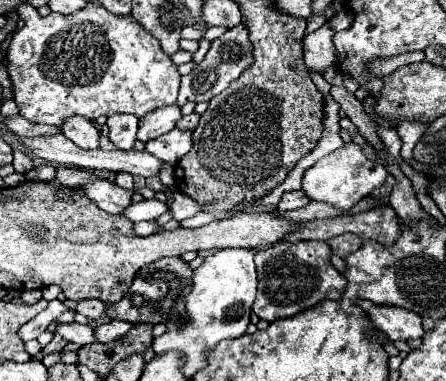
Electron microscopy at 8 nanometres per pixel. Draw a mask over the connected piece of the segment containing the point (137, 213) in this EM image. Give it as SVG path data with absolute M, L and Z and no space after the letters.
M153 198L153 200L143 200L137 204L131 204L131 208L127 208L127 212L123 216L127 216L131 222L141 222L141 220L157 220L165 212L167 212L167 204Z

